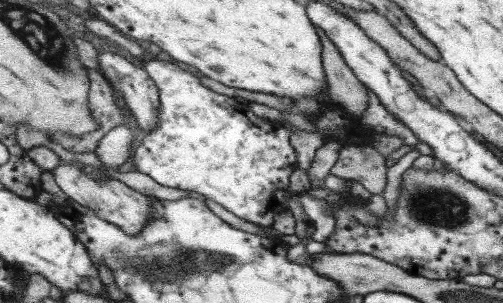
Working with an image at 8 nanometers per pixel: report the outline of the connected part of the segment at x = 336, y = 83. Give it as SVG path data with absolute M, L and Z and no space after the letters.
M319 25L316 29L323 40L324 70L330 81L330 104L346 108L356 119L368 109L368 89L354 73L354 69L346 63L338 46L328 37Z

